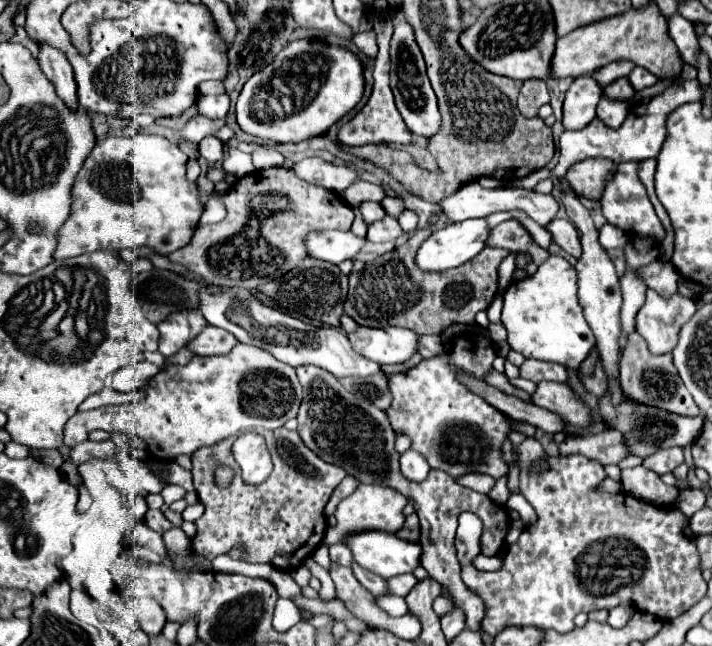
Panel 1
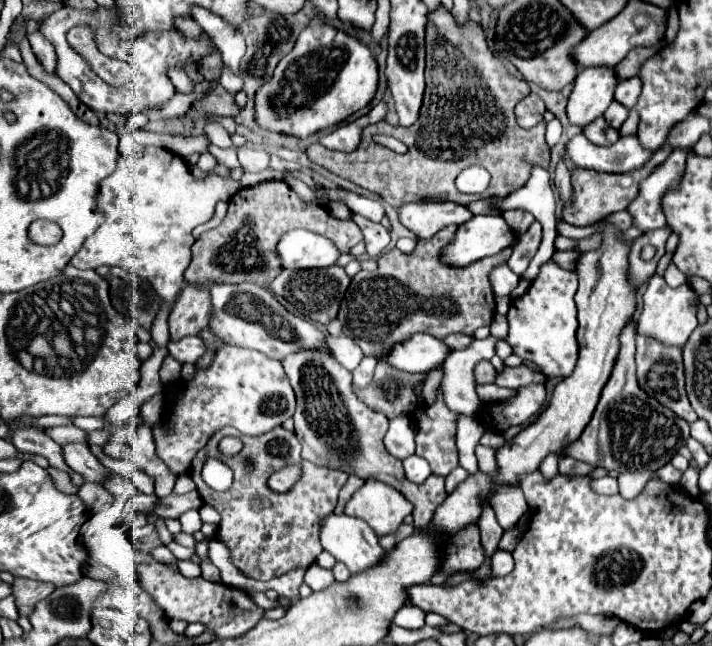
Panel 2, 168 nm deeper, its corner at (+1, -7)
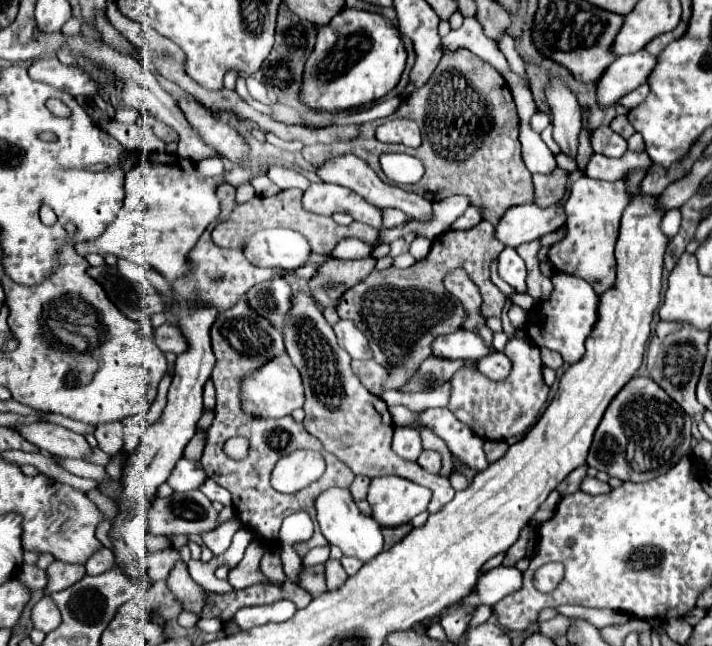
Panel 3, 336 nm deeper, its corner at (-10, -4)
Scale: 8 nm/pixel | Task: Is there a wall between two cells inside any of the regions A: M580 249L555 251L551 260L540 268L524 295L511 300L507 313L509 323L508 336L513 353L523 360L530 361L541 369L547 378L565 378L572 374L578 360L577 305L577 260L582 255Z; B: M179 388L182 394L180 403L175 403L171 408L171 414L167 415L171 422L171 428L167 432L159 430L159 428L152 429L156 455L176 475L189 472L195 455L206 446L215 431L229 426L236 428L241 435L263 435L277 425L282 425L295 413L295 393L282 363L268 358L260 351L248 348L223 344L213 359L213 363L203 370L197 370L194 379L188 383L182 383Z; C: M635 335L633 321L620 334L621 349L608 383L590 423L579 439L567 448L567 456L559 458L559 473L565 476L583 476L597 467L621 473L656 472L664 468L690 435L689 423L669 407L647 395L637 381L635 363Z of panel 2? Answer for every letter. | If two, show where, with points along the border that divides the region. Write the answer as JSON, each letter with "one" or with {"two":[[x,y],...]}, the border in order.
{"A":{"two":[[550,260],[562,267],[574,272]]},"B":"one","C":{"two":[[567,456],[587,462],[595,467]]}}

